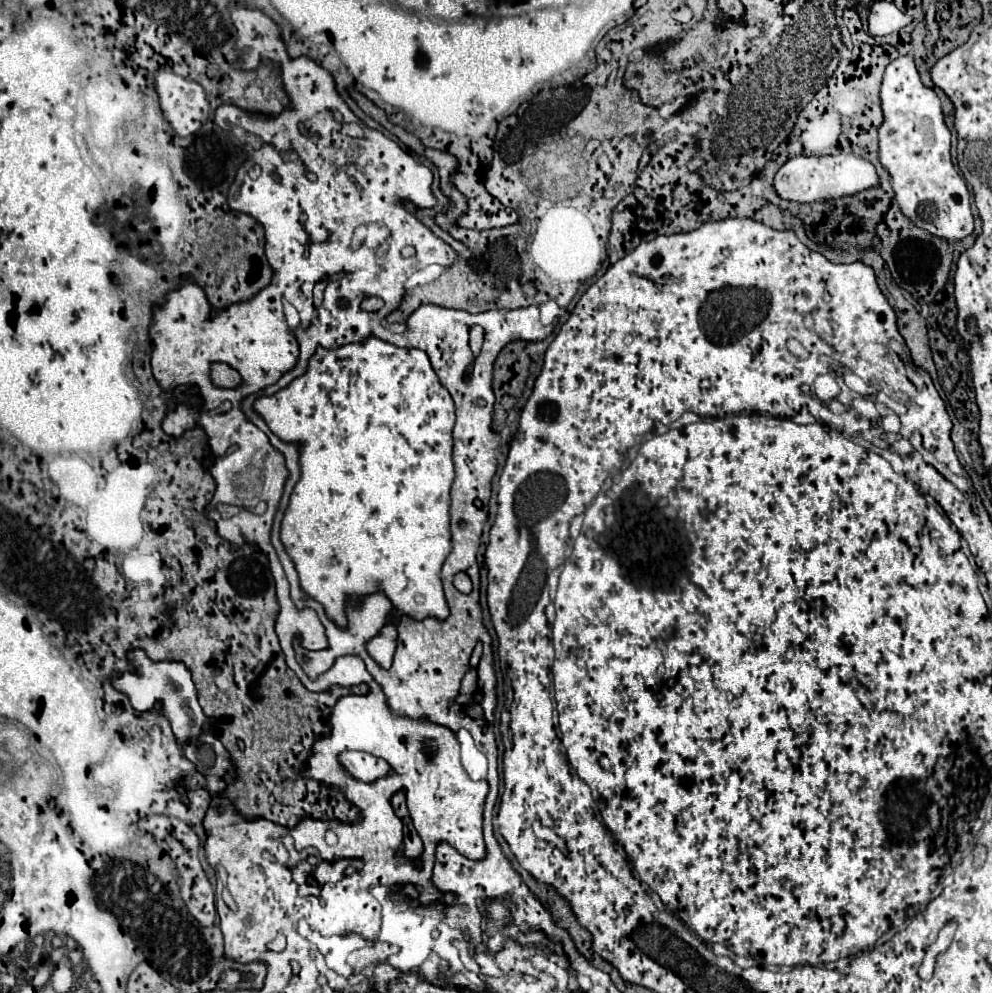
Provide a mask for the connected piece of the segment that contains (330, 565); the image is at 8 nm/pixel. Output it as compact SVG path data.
M367 337L359 343L343 345L335 351L317 347L313 357L309 359L307 371L293 379L291 385L287 385L283 391L277 391L271 397L259 397L255 401L255 411L261 415L261 419L269 425L269 429L287 443L299 443L299 467L301 467L301 479L297 481L289 507L285 511L285 517L281 521L281 539L287 555L295 563L295 569L299 573L299 583L303 591L315 601L319 601L331 621L335 621L341 629L347 625L343 603L347 603L347 595L367 595L367 591L387 591L387 599L391 599L391 605L397 607L395 615L411 615L411 619L425 619L427 615L435 615L435 619L447 619L449 607L443 595L439 571L443 567L443 561L451 553L451 533L449 533L449 489L454 481L455 470L453 457L453 437L451 431L455 425L455 404L449 391L439 383L429 357L421 349L409 349L409 347L395 347L387 341Z

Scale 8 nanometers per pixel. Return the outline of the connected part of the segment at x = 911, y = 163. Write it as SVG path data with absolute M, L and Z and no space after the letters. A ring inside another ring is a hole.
M911 57L887 65L880 88L884 121L879 127L879 161L891 177L903 215L919 229L955 243L973 231L971 195L951 163L951 133L943 121L941 103L933 89L921 85Z

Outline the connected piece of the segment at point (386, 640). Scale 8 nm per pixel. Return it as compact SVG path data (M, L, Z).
M395 623L383 627L383 635L375 635L375 639L367 641L367 653L379 663L379 667L387 669L393 663L395 655Z

